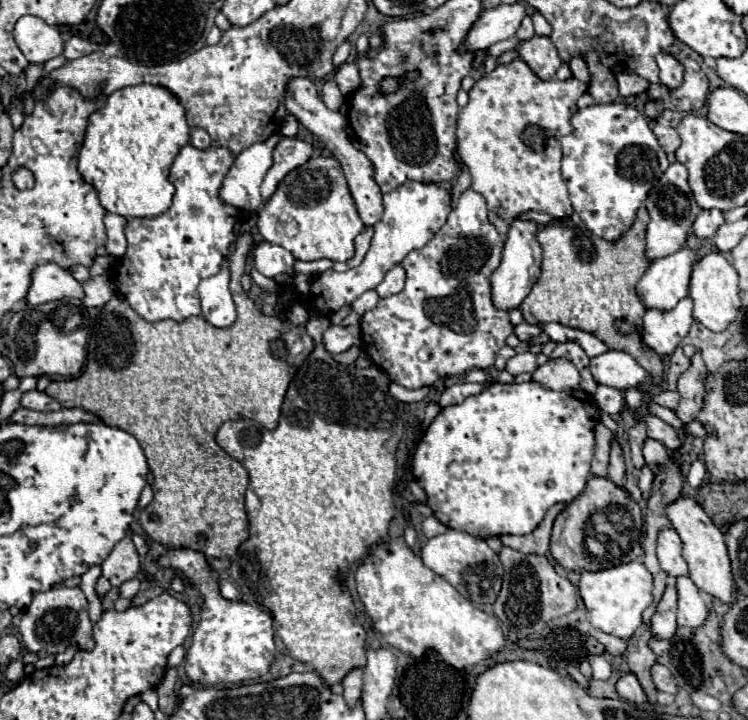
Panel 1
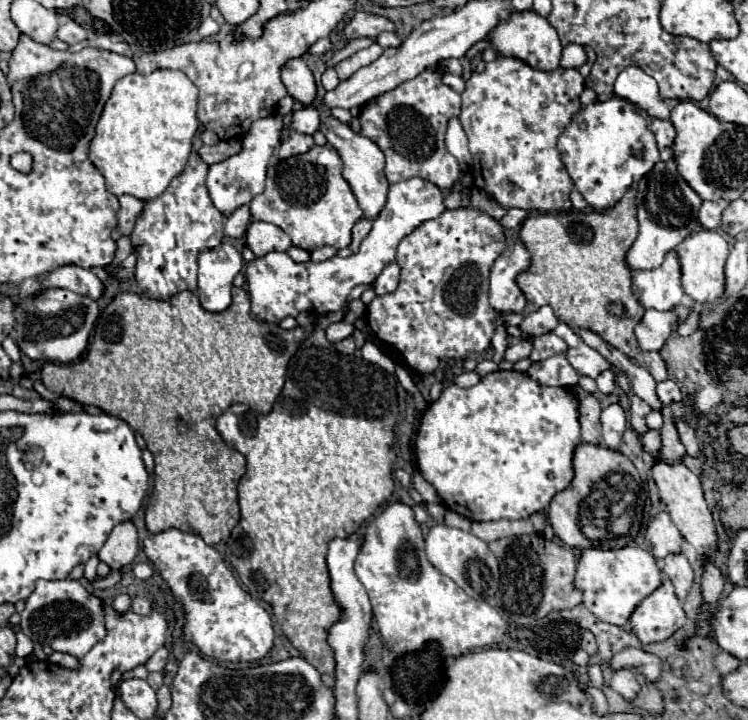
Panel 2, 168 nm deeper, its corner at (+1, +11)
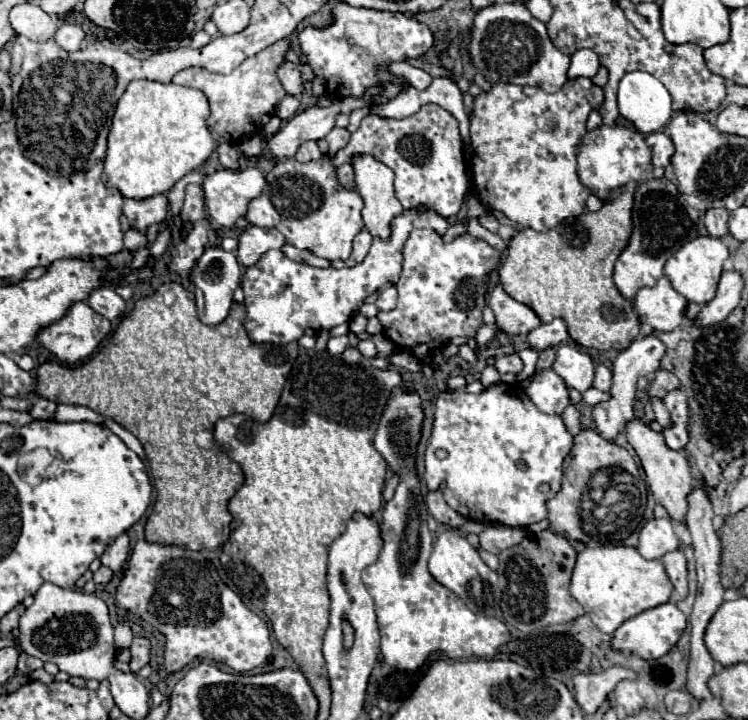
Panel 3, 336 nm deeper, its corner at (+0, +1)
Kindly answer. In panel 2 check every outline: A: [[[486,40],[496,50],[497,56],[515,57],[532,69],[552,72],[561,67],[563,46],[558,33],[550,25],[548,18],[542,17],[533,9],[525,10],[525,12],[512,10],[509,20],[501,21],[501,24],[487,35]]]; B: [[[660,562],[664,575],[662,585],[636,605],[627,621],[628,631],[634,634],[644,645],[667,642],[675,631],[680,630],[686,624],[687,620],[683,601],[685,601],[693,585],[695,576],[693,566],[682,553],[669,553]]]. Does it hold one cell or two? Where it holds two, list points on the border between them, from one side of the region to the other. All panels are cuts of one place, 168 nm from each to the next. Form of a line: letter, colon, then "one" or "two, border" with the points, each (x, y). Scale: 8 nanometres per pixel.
A: one
B: two, border (664, 577), (668, 579), (674, 587), (675, 594), (682, 601)

